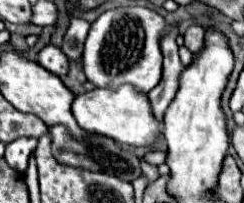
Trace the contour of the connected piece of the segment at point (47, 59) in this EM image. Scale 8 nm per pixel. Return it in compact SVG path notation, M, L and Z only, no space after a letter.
M48 45L40 51L38 55L38 61L44 69L48 69L50 73L58 75L58 77L64 77L68 75L68 57L62 53L60 47L56 45Z

